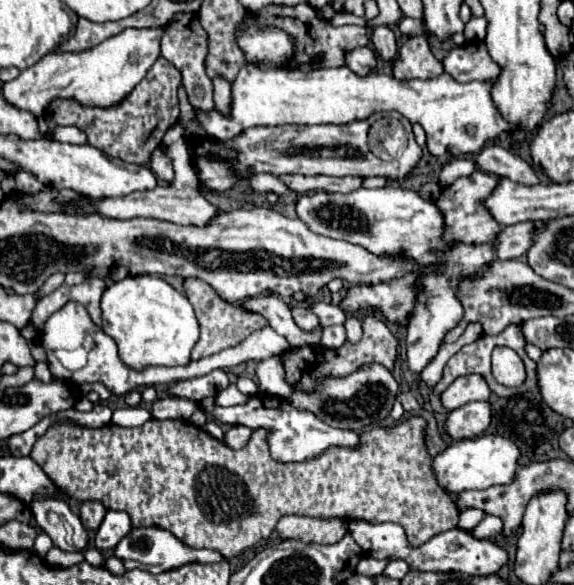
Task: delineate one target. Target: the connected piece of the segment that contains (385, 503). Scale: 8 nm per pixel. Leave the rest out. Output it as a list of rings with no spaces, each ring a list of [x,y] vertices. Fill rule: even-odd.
[[[412,416],[408,420],[404,420],[402,424],[398,424],[396,428],[372,428],[364,434],[360,434],[360,442],[362,446],[358,450],[348,450],[348,448],[330,448],[326,450],[320,458],[304,462],[304,464],[280,464],[276,460],[270,458],[270,450],[266,444],[266,432],[264,430],[254,430],[250,442],[242,448],[242,450],[230,450],[224,442],[212,438],[208,432],[204,432],[202,428],[198,428],[196,424],[188,422],[188,420],[148,420],[146,424],[138,426],[138,428],[122,428],[116,424],[106,424],[100,428],[84,428],[78,426],[74,422],[68,420],[58,420],[54,422],[48,432],[36,442],[34,450],[32,450],[32,460],[48,474],[48,478],[70,498],[74,500],[98,500],[102,502],[108,510],[124,510],[128,512],[132,526],[160,526],[170,530],[176,538],[180,538],[184,544],[192,546],[192,548],[210,548],[210,550],[218,550],[224,558],[232,558],[238,556],[240,552],[244,552],[246,548],[254,546],[258,540],[268,538],[276,526],[276,522],[286,516],[286,514],[298,514],[298,516],[320,516],[320,518],[342,518],[342,520],[366,520],[372,524],[380,524],[380,522],[394,522],[400,524],[406,532],[406,538],[410,542],[410,546],[422,546],[424,542],[428,542],[434,534],[456,528],[458,524],[458,508],[454,504],[454,500],[440,488],[438,480],[434,480],[434,472],[430,472],[430,464],[432,464],[432,456],[426,450],[426,442],[424,442],[424,428],[426,428],[426,420],[420,416]]]

